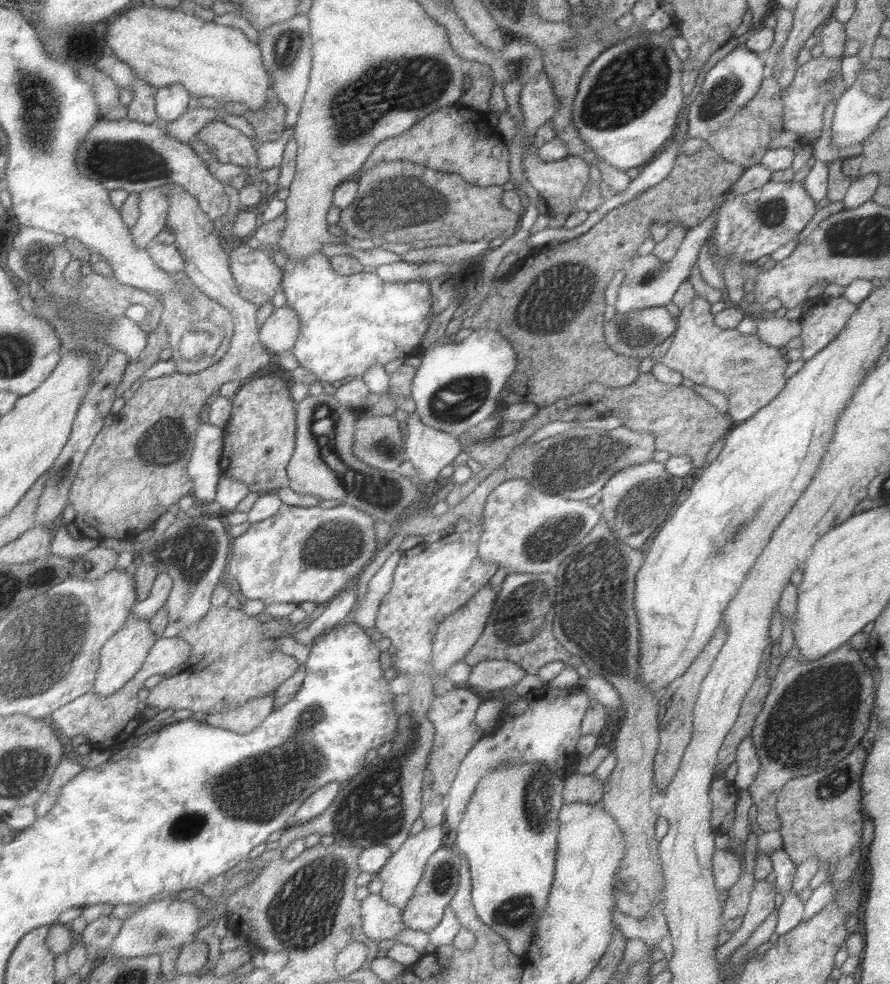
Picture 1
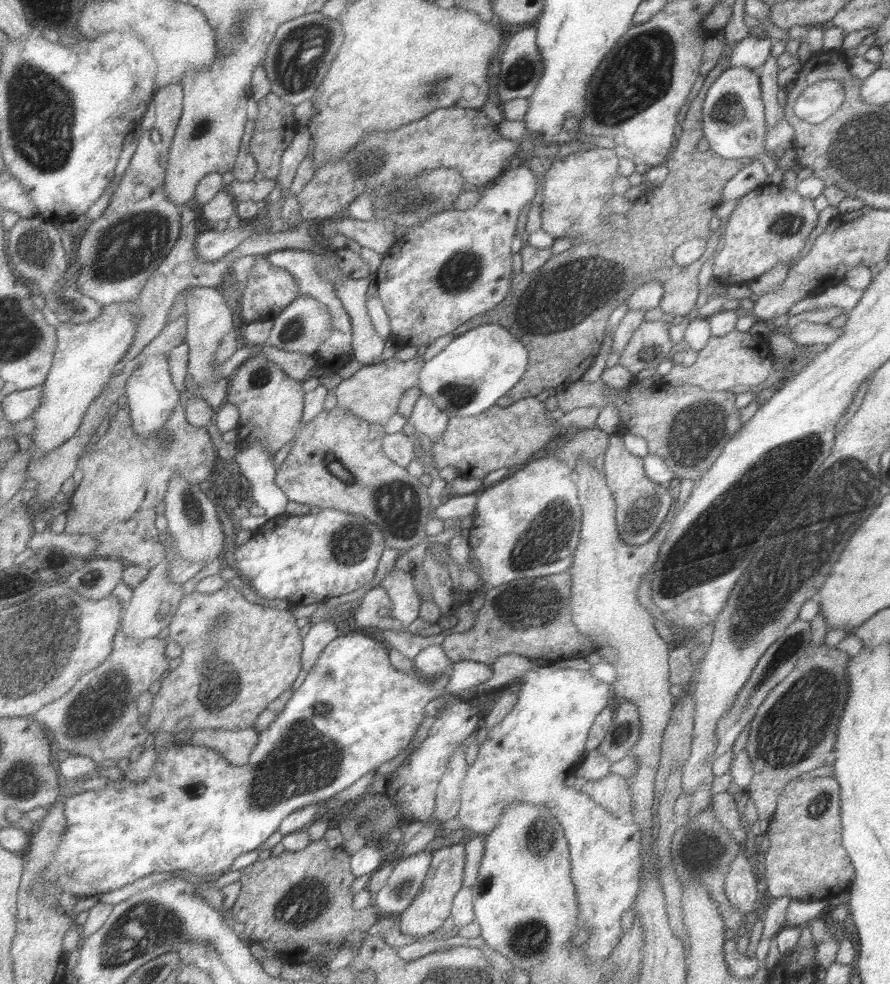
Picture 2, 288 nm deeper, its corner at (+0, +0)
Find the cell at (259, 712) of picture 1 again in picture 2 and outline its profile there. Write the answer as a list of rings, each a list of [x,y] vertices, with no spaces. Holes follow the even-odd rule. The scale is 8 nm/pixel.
[[[203,728],[195,734],[189,734],[189,744],[199,744],[221,752],[227,762],[233,766],[247,766],[255,748],[259,746],[261,734],[253,728],[245,730],[221,730],[221,728]]]

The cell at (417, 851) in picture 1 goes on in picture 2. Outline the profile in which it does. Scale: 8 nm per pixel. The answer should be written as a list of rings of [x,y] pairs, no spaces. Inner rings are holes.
[[[431,850],[413,854],[409,858],[401,858],[393,866],[393,876],[389,884],[377,894],[375,906],[383,914],[403,914],[411,904],[417,900],[417,896],[423,892],[425,882],[429,878],[431,866],[433,866],[435,854]]]

